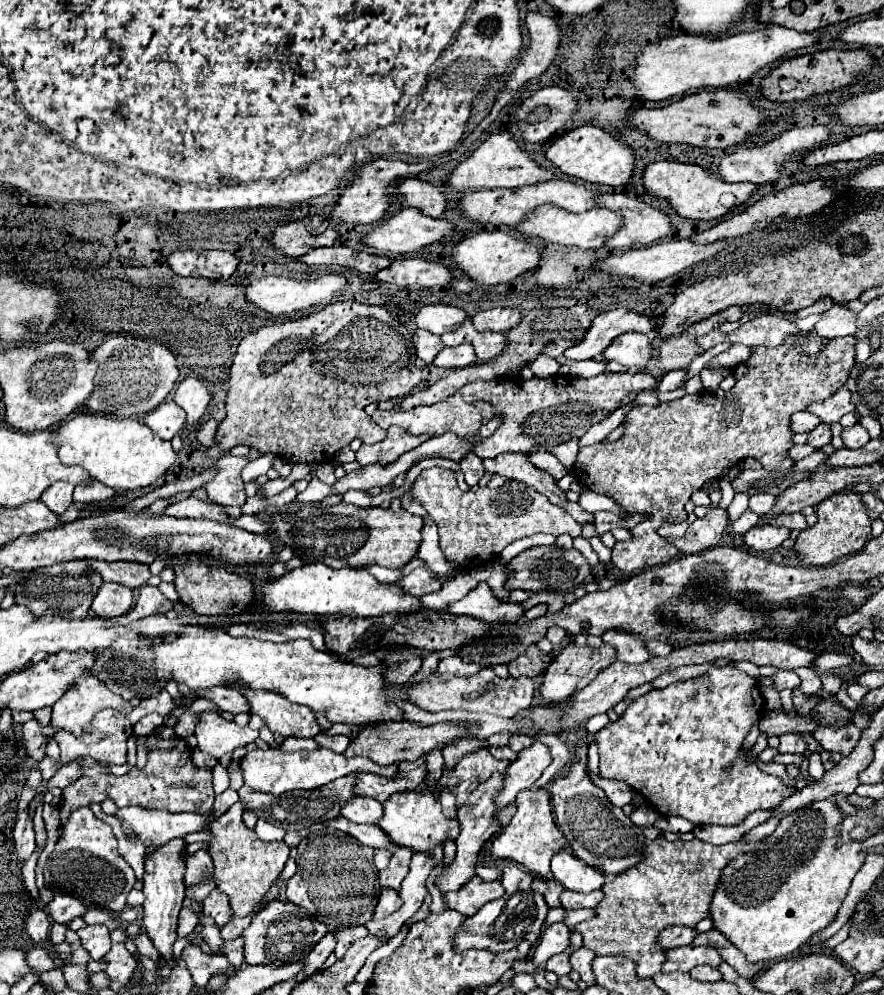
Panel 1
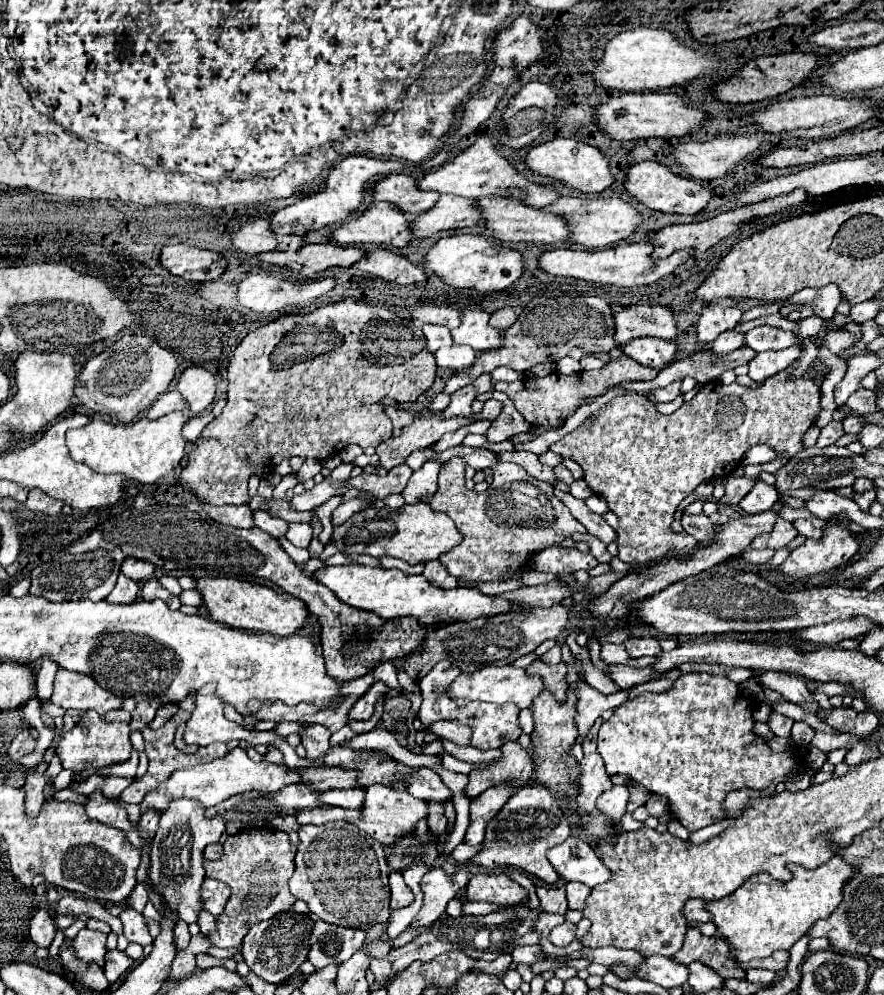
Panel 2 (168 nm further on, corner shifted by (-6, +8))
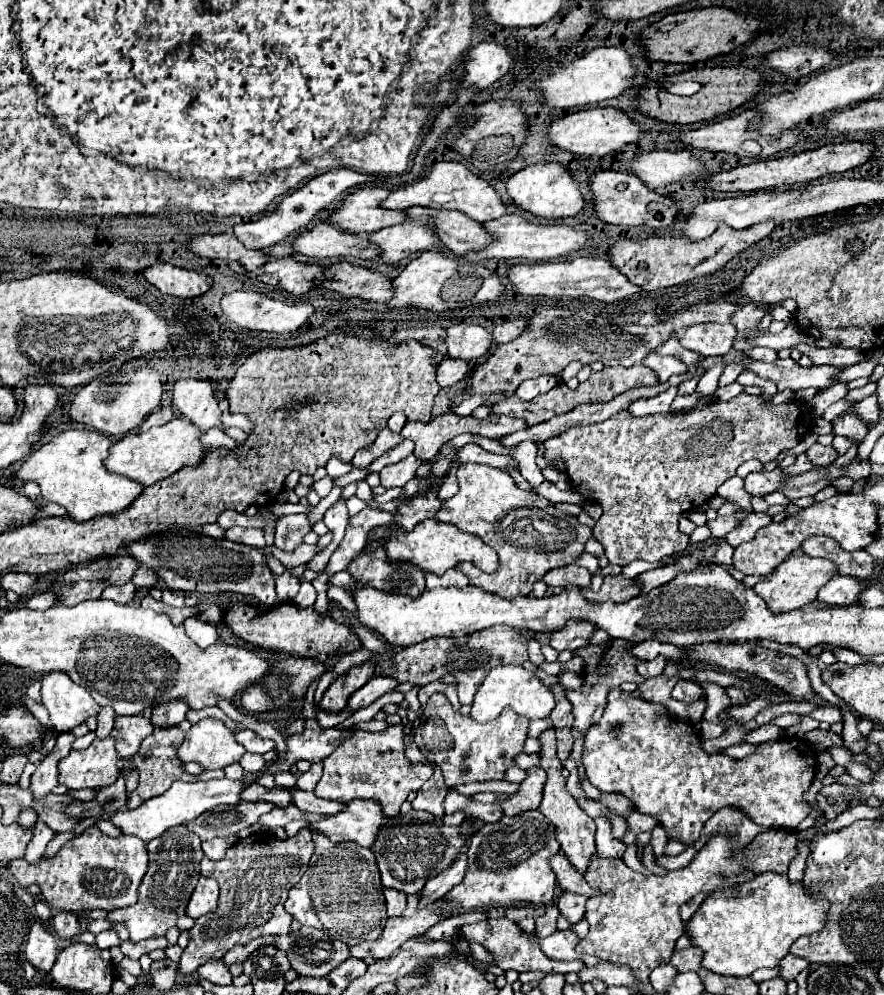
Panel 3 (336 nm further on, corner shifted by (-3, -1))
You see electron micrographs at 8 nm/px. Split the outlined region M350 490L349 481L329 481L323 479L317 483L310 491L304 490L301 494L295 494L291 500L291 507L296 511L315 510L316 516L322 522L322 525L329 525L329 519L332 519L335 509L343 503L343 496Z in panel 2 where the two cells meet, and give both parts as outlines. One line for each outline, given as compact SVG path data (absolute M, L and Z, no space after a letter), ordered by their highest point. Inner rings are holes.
M323 479L321 483L317 483L310 491L304 490L301 494L295 494L291 500L291 507L296 511L310 511L323 505L337 494L345 494L350 490L349 481L329 481Z
M337 494L331 497L326 503L323 503L323 505L315 508L316 516L320 519L322 525L325 525L325 529L327 529L327 525L329 525L329 519L332 519L335 509L337 509L341 503L343 503L343 496L342 494Z

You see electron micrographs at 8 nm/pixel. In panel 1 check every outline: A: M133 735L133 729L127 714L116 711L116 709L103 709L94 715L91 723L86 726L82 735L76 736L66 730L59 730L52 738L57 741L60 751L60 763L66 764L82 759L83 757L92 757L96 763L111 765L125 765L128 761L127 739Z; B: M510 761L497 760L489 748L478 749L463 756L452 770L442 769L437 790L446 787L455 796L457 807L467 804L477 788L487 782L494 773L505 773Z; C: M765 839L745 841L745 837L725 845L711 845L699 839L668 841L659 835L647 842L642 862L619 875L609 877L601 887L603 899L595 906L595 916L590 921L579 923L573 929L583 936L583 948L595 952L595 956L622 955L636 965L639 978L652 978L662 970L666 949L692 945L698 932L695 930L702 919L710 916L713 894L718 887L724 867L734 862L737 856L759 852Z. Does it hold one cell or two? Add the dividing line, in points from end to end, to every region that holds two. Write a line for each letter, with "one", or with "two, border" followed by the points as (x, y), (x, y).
A: one
B: one
C: two, border (694, 928), (683, 924), (669, 925), (657, 938), (657, 942), (665, 950)

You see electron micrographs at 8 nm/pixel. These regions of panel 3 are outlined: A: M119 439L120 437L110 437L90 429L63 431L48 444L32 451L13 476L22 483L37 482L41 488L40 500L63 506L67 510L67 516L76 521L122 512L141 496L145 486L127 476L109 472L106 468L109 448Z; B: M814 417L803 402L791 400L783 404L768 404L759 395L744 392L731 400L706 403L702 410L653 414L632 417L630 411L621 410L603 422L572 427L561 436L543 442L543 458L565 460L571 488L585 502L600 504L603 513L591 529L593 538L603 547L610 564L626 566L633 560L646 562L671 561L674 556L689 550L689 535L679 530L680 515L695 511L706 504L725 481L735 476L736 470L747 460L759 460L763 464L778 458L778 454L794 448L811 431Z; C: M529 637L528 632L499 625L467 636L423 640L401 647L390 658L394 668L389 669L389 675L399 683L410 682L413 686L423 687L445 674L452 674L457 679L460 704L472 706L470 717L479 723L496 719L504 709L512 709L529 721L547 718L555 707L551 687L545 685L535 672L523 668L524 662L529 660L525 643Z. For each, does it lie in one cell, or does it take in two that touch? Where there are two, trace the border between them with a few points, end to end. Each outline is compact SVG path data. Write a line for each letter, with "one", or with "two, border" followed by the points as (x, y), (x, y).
A: one
B: one
C: two, border (522, 665), (515, 663), (496, 665), (485, 676), (474, 692), (471, 705)

